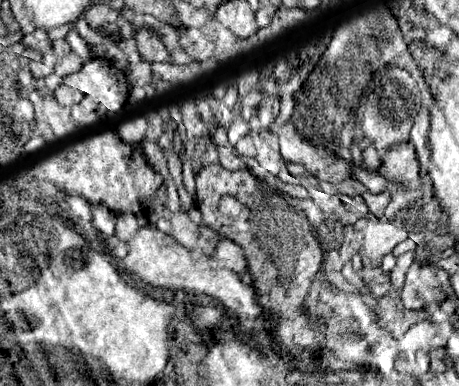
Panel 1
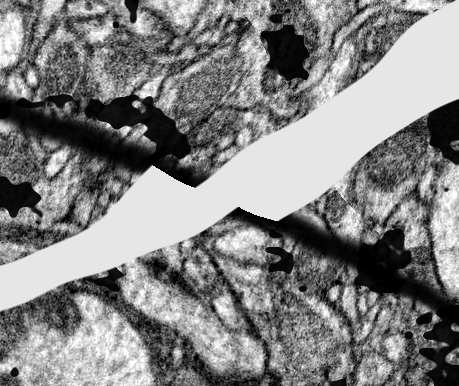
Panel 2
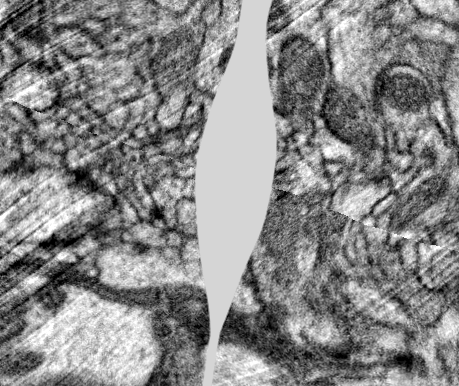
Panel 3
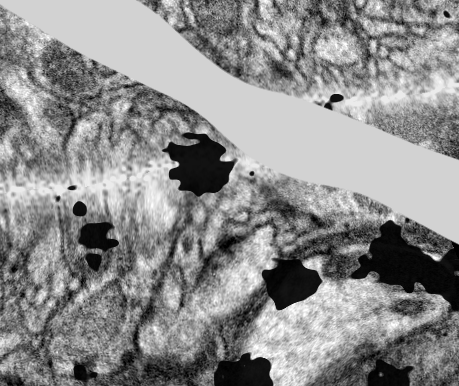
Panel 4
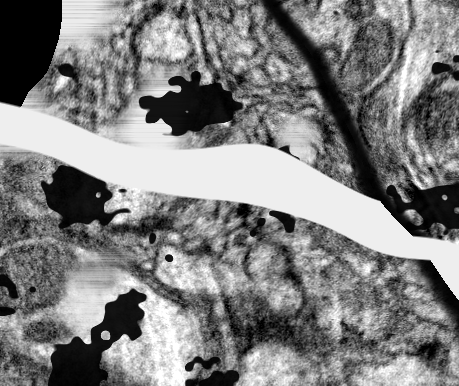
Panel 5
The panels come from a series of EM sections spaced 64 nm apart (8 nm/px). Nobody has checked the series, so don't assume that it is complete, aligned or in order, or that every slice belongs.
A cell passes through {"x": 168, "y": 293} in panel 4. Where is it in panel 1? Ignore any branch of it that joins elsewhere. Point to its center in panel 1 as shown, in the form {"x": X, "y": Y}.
{"x": 230, "y": 252}

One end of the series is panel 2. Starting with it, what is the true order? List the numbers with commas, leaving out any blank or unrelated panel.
2, 4, 5, 3, 1

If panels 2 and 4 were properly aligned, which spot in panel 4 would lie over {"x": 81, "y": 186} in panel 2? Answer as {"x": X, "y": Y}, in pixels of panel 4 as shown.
{"x": 305, "y": 205}

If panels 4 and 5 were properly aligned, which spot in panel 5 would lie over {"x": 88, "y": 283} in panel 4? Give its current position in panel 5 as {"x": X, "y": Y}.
{"x": 374, "y": 268}

